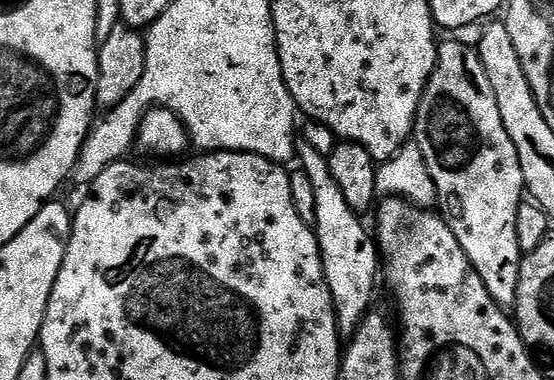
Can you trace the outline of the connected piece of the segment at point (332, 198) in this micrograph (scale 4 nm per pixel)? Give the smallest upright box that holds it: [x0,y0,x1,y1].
[297,140,381,339]

